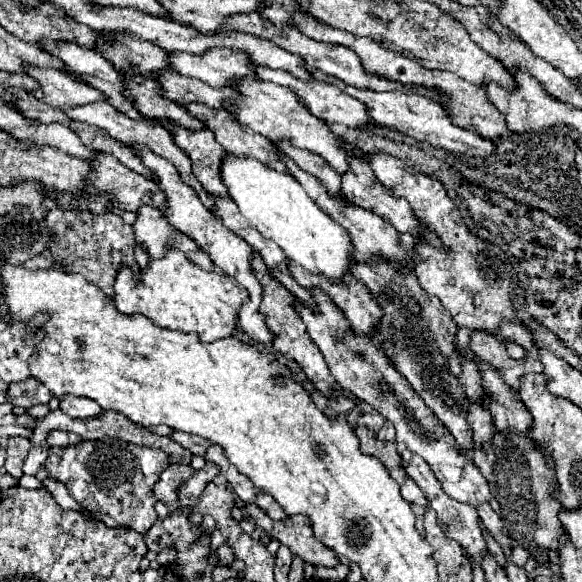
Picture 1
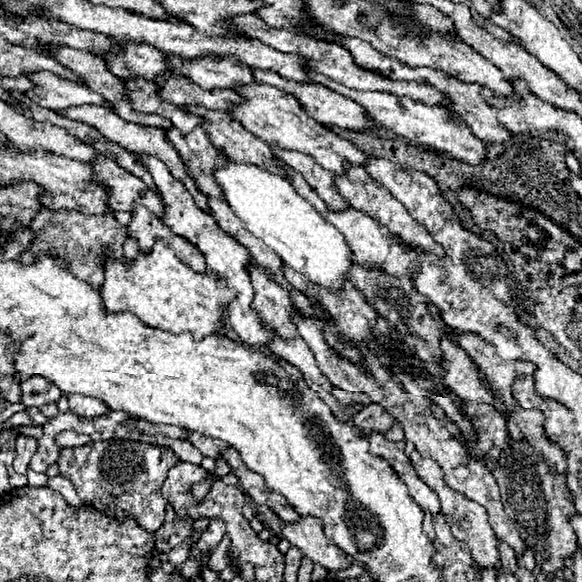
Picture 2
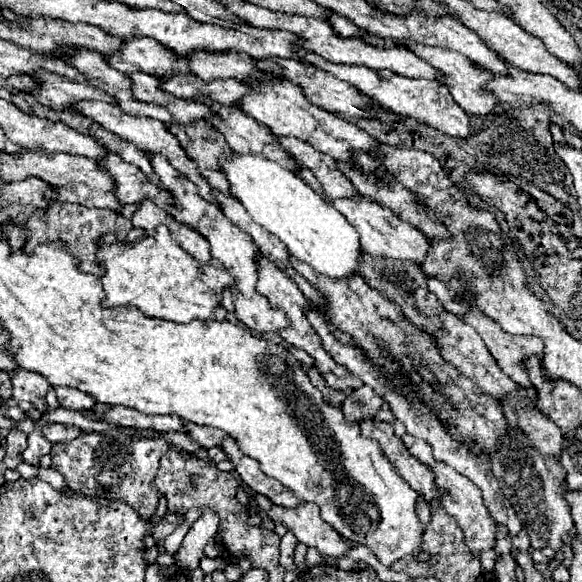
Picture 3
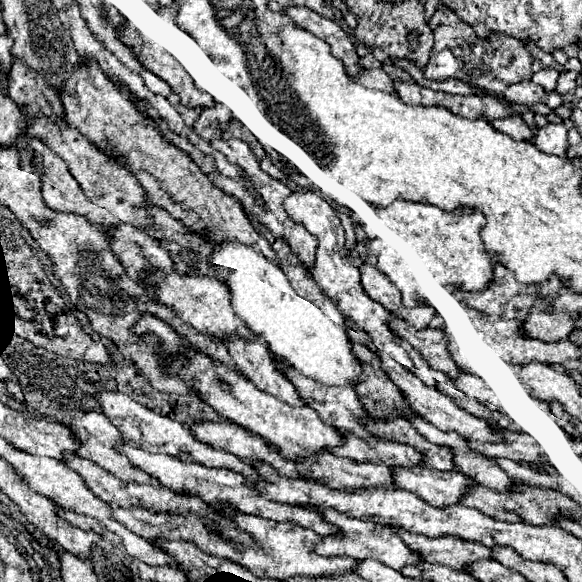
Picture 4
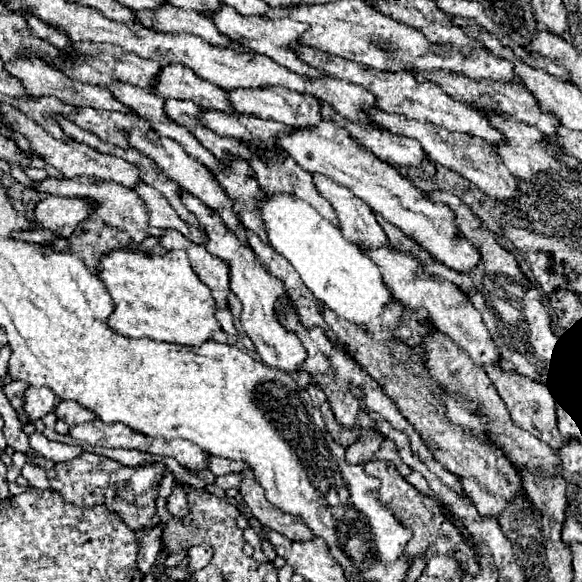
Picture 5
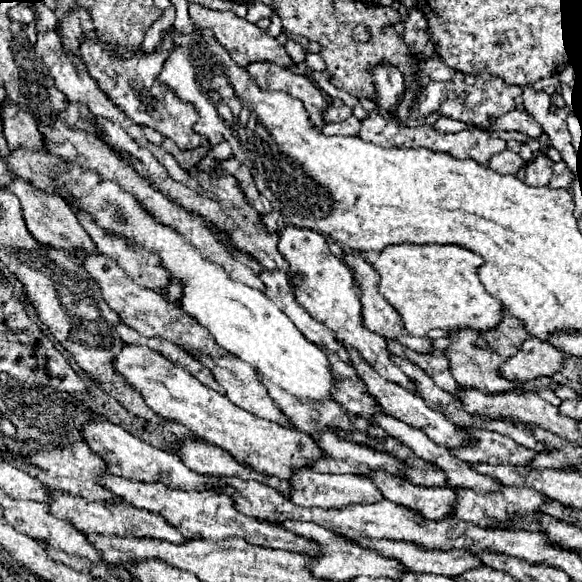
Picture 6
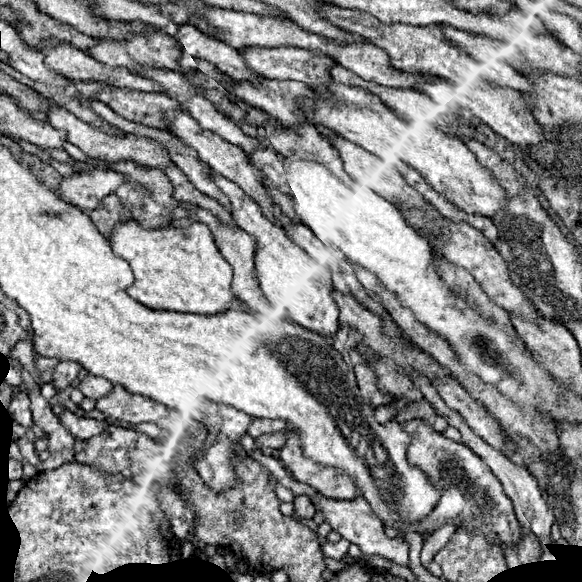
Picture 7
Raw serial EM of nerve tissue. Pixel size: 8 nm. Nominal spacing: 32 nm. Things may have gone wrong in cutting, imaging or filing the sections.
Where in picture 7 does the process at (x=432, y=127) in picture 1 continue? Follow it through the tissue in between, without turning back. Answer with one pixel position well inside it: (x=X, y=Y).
(x=506, y=111)

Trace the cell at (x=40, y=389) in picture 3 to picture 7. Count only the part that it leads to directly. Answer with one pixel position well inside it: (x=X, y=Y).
(x=66, y=371)

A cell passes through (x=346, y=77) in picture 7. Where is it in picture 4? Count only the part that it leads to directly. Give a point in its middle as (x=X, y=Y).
(x=239, y=442)

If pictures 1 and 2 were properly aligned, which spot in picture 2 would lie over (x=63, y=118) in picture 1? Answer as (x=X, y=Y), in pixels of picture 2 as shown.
(x=53, y=118)

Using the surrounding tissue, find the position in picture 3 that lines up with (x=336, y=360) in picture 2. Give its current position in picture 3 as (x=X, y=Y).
(x=343, y=343)

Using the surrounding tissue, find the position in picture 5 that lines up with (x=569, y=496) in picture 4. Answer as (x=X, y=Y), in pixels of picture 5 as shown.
(x=47, y=67)

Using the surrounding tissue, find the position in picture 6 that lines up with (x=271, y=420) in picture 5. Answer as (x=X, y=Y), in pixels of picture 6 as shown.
(x=306, y=177)

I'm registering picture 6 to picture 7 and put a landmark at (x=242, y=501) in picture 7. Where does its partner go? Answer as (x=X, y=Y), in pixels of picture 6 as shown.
(x=358, y=51)

